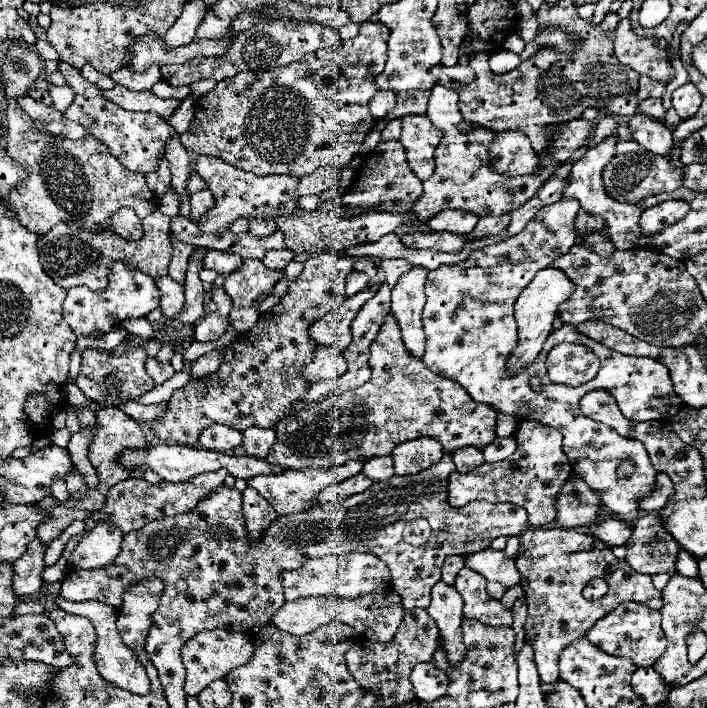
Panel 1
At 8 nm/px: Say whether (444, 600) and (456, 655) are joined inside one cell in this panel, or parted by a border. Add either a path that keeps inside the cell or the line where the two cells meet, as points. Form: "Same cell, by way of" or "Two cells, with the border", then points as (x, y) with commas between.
Same cell, by way of (450, 626)

